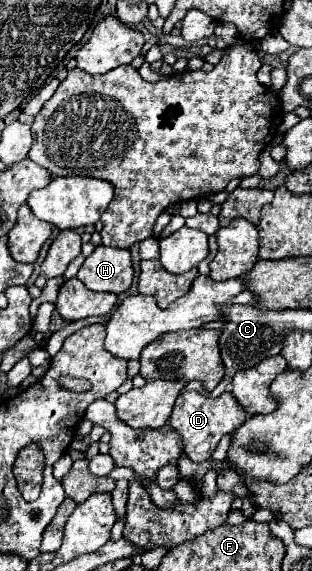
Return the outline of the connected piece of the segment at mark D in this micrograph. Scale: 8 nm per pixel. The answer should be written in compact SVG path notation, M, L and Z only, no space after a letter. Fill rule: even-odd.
M182 392L176 400L172 416L170 416L170 424L184 438L186 456L192 462L208 460L212 456L216 444L220 442L220 438L224 434L240 428L240 424L244 424L244 420L246 420L246 412L238 406L238 400L232 396L232 392L224 392L218 398L208 398L198 392Z

